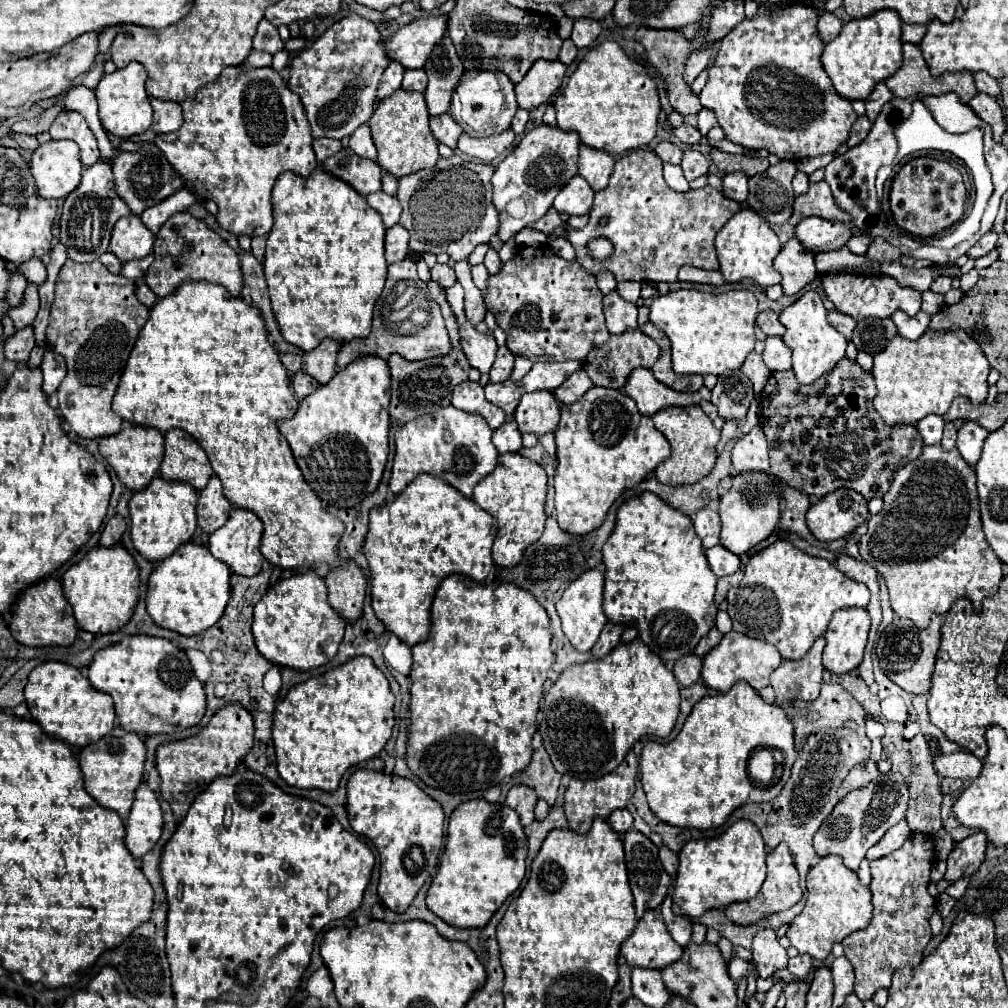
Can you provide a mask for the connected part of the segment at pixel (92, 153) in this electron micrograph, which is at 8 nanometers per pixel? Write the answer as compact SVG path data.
M78 112L60 114L50 128L50 136L54 140L74 140L80 146L84 166L92 166L100 160L100 150L98 150L96 138L94 138L92 130L88 128L84 116Z

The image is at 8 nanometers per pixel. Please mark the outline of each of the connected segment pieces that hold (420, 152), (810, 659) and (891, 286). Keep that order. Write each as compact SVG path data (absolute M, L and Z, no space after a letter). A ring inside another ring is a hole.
M396 90L390 98L380 102L370 118L370 128L372 128L372 140L378 150L378 164L392 174L394 178L402 178L408 174L414 174L424 168L432 168L436 160L440 158L438 154L438 142L434 134L430 132L428 126L430 114L426 108L426 100L422 92L406 92L406 90Z
M818 638L808 654L800 660L782 660L782 664L770 676L770 686L776 692L778 702L804 700L812 702L820 694L822 686L822 650L824 638Z
M828 270L822 274L822 288L824 288L824 294L828 296L828 300L834 304L834 308L846 316L852 316L856 322L858 320L864 320L864 318L892 318L892 312L896 310L902 310L910 316L918 314L920 310L920 292L912 290L912 288L906 288L906 286L900 286L892 276L886 276L882 272L856 272L856 270Z

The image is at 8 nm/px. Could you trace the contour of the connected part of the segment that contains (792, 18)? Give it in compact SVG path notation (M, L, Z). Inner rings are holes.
M790 4L788 8L786 8L786 6L784 6L784 8L774 8L770 14L766 14L766 8L760 6L760 8L758 8L758 14L756 14L754 18L744 18L730 34L726 34L726 38L724 38L724 40L720 42L720 46L718 46L718 54L716 54L712 66L708 68L708 82L706 82L706 86L702 88L702 92L700 92L700 104L702 104L704 108L716 112L718 124L720 124L722 130L726 132L726 138L728 138L728 140L732 140L734 144L740 144L740 146L744 146L744 148L766 148L770 154L776 154L776 156L782 158L782 160L802 160L802 158L820 156L820 154L826 154L826 152L836 152L836 148L846 142L848 132L850 132L850 128L852 128L852 124L854 124L854 120L856 120L858 116L856 116L856 112L854 112L850 100L842 98L842 96L834 90L834 86L832 86L828 74L824 72L824 68L822 68L822 64L820 64L820 56L822 56L822 50L824 50L824 42L822 42L820 36L818 36L816 24L818 24L818 14L816 14L814 8L810 8L810 6L804 8L804 4Z

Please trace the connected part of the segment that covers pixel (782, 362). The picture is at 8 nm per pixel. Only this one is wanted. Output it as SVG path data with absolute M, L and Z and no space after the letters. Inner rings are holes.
M766 338L766 348L762 356L772 372L792 368L792 350L782 342L782 338Z

